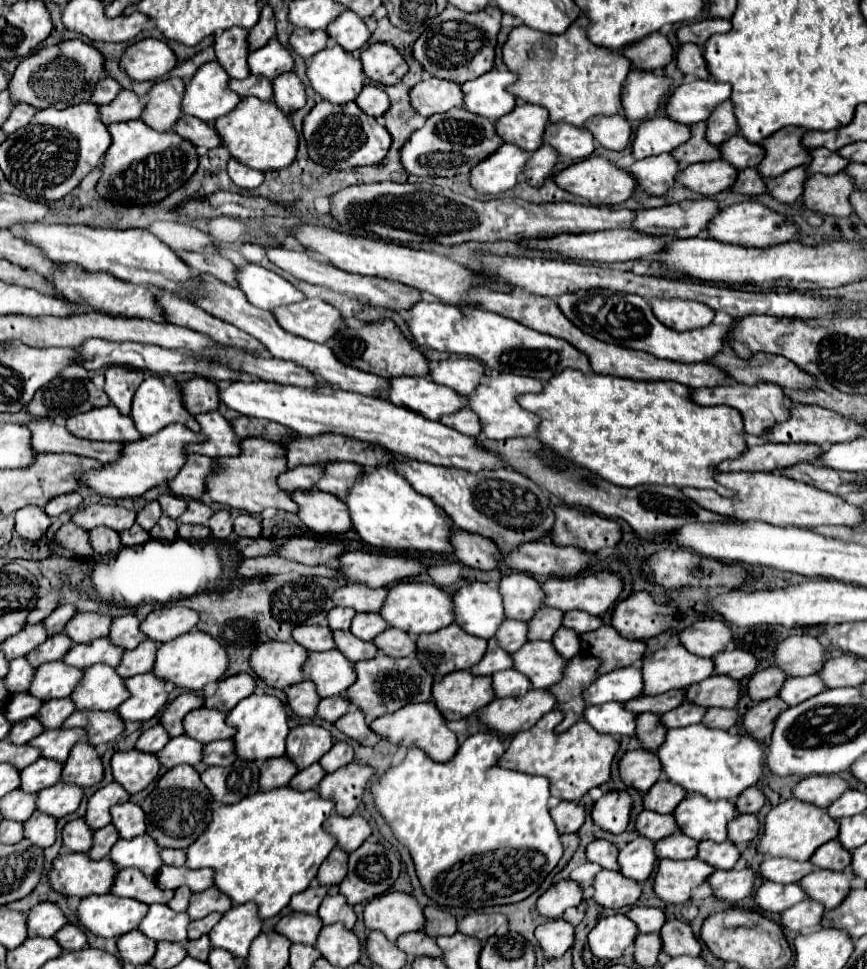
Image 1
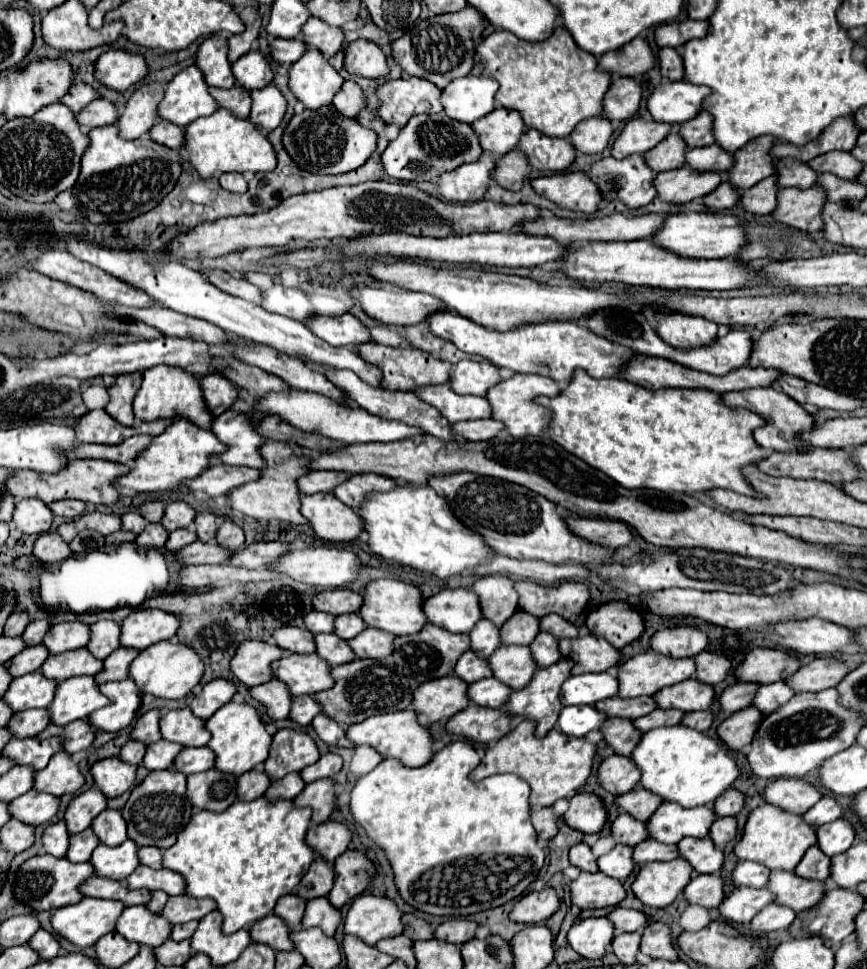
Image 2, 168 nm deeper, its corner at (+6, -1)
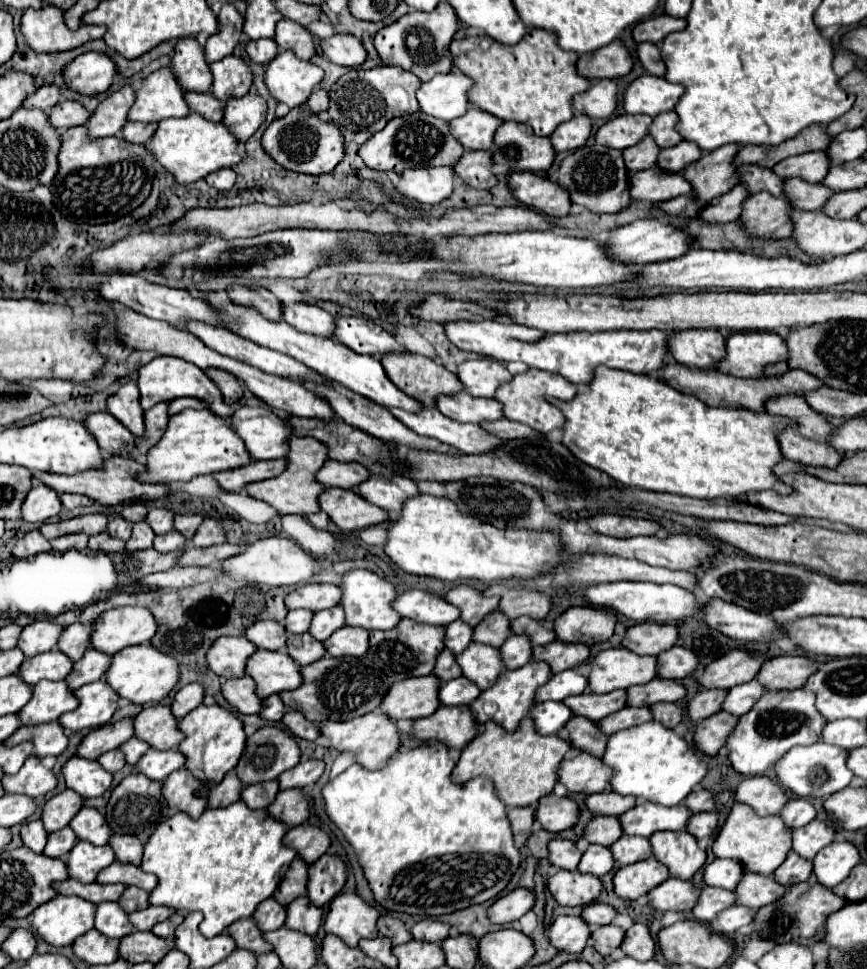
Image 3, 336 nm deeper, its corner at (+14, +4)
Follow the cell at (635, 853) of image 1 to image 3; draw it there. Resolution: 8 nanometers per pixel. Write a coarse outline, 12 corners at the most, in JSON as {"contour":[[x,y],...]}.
{"contour":[[590,845],[578,871],[602,877],[614,869],[610,847]]}

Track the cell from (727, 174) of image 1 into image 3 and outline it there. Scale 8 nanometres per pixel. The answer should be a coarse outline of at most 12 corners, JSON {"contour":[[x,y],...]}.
{"contour":[[652,167],[630,175],[634,201],[662,203],[692,193],[682,173]]}

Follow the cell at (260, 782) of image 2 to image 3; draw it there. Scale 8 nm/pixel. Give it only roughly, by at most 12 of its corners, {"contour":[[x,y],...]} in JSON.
{"contour":[[230,771],[210,793],[210,807],[240,801],[242,783]]}

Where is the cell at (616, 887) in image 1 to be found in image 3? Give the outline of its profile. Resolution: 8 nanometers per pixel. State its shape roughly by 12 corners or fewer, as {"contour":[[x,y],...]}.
{"contour":[[560,869],[548,879],[558,905],[590,905],[604,885],[590,873]]}

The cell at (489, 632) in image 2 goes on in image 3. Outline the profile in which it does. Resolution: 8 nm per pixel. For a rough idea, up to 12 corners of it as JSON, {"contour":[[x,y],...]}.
{"contour":[[458,619],[446,627],[446,649],[458,655],[474,641],[474,627]]}

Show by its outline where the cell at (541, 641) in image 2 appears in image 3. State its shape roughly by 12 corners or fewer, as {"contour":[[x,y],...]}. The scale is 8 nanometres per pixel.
{"contour":[[512,635],[500,649],[508,669],[532,661],[532,641]]}

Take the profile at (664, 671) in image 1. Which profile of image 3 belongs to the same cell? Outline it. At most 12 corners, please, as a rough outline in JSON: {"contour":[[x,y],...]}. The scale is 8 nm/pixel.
{"contour":[[626,647],[590,659],[590,691],[650,683],[658,659]]}

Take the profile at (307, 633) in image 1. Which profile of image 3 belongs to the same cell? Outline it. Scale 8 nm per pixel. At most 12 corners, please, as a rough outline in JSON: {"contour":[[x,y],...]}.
{"contour":[[258,621],[244,633],[258,649],[286,651],[286,627]]}

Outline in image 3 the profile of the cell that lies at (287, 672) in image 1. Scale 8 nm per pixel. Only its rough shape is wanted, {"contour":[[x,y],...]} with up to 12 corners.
{"contour":[[244,635],[220,637],[210,647],[210,669],[232,679],[246,675],[256,647]]}

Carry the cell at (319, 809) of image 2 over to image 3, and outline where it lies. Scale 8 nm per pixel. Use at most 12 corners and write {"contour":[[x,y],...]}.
{"contour":[[302,789],[280,791],[268,807],[274,819],[302,825],[310,817]]}

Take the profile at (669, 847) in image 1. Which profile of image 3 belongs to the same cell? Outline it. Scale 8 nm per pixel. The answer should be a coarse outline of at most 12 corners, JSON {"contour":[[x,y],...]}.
{"contour":[[622,835],[610,849],[616,867],[652,857],[650,839]]}

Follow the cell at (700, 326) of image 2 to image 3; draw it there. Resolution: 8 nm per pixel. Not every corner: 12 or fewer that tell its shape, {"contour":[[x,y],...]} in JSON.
{"contour":[[716,329],[668,337],[668,353],[688,367],[714,367],[724,353]]}

